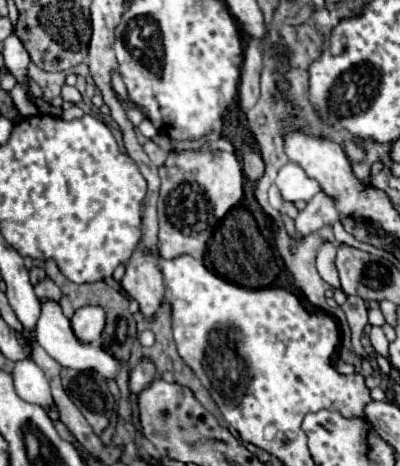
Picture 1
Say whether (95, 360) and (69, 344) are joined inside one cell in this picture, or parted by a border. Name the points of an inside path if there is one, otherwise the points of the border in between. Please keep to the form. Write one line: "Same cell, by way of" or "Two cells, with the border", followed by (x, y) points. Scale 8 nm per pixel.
Same cell, by way of (82, 353)

